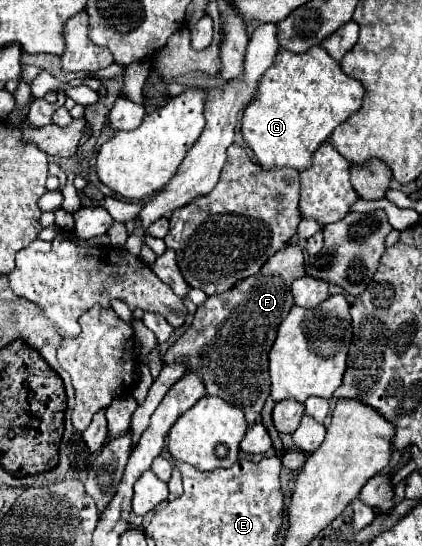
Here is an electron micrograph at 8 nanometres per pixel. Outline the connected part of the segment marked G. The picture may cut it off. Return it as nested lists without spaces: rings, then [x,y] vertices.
[[[315,45],[305,53],[281,49],[243,113],[243,139],[263,169],[309,169],[317,147],[331,137],[337,125],[361,109],[363,95],[363,83],[345,75],[323,47]]]

